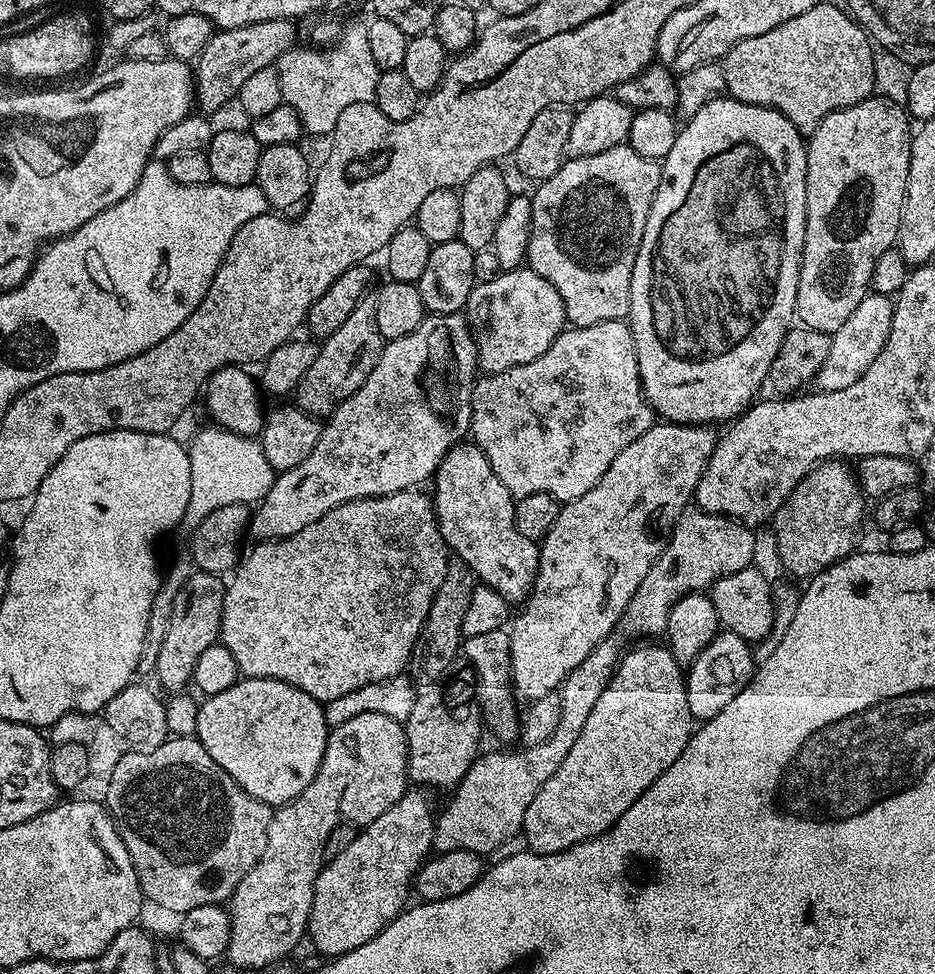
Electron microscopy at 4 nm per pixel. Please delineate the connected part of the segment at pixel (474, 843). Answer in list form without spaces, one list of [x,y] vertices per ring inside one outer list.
[[[685,510],[681,512],[676,523],[672,525],[666,536],[666,543],[662,554],[657,560],[653,560],[650,570],[646,574],[646,578],[642,578],[642,582],[638,586],[638,590],[634,590],[634,598],[630,598],[630,602],[626,606],[626,610],[620,616],[618,630],[613,632],[611,636],[607,636],[602,642],[598,642],[598,646],[594,646],[594,650],[590,650],[590,654],[586,654],[586,658],[582,658],[582,662],[578,666],[574,666],[574,670],[570,670],[570,674],[564,679],[558,691],[560,701],[562,702],[562,715],[558,717],[558,730],[554,730],[554,734],[550,734],[550,738],[546,738],[546,742],[538,742],[538,746],[530,746],[529,748],[521,747],[520,752],[488,752],[477,755],[476,761],[470,766],[470,770],[466,770],[466,774],[456,785],[451,793],[452,801],[444,808],[444,813],[435,817],[436,829],[432,835],[432,846],[437,853],[453,852],[454,850],[468,850],[469,852],[478,852],[481,854],[491,854],[498,846],[502,846],[502,842],[506,842],[511,836],[517,835],[524,827],[524,819],[526,818],[526,810],[530,806],[530,802],[534,798],[534,794],[538,794],[538,790],[542,786],[542,782],[546,782],[546,778],[550,778],[550,774],[554,774],[554,770],[558,770],[558,765],[562,762],[562,758],[566,758],[566,754],[570,754],[570,746],[574,746],[578,734],[582,734],[582,726],[586,726],[586,722],[590,719],[590,714],[594,710],[594,702],[598,702],[598,697],[602,695],[602,690],[606,690],[606,686],[611,682],[612,675],[616,672],[616,666],[620,663],[622,655],[622,647],[620,643],[623,640],[632,640],[628,642],[636,642],[641,638],[660,638],[668,631],[668,619],[670,618],[670,610],[676,605],[683,596],[689,596],[691,592],[704,592],[711,589],[717,580],[726,578],[726,574],[738,574],[738,570],[749,567],[753,563],[752,560],[756,556],[756,536],[751,527],[741,524],[738,520],[732,520],[729,516],[719,516],[718,514],[710,514],[709,512],[701,512],[699,510]]]

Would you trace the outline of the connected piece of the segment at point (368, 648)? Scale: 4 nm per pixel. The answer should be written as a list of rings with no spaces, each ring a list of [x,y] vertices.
[[[420,490],[347,500],[342,506],[330,510],[330,514],[322,514],[318,522],[310,522],[306,530],[298,530],[298,534],[283,536],[281,540],[265,540],[255,547],[249,556],[247,553],[237,563],[230,576],[232,581],[227,581],[222,602],[219,643],[224,644],[230,654],[234,654],[234,662],[238,662],[245,677],[284,680],[321,702],[342,698],[342,694],[350,694],[350,690],[358,690],[367,684],[389,680],[401,675],[409,667],[414,642],[422,630],[422,622],[426,622],[426,614],[430,614],[430,602],[434,602],[434,594],[438,594],[438,586],[442,586],[442,578],[446,578],[450,559],[450,549],[444,543],[440,526],[436,523],[432,497],[428,494],[423,496]]]

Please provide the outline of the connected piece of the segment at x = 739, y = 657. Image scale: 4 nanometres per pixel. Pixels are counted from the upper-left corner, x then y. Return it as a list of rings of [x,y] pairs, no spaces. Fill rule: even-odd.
[[[719,631],[716,637],[695,656],[692,663],[687,665],[686,703],[690,705],[693,721],[707,722],[720,716],[738,694],[752,680],[758,661],[754,655],[754,648],[749,641],[738,638],[733,632]]]

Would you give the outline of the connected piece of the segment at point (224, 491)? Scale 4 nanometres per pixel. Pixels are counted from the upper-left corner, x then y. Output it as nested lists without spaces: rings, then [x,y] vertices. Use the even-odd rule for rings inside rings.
[[[207,427],[193,438],[192,444],[187,445],[190,458],[190,502],[186,506],[186,514],[179,522],[179,527],[185,530],[197,528],[207,516],[214,514],[214,510],[222,510],[222,506],[255,505],[264,499],[277,478],[277,473],[272,471],[270,462],[266,462],[266,454],[262,450],[259,439],[239,436],[225,428]]]

